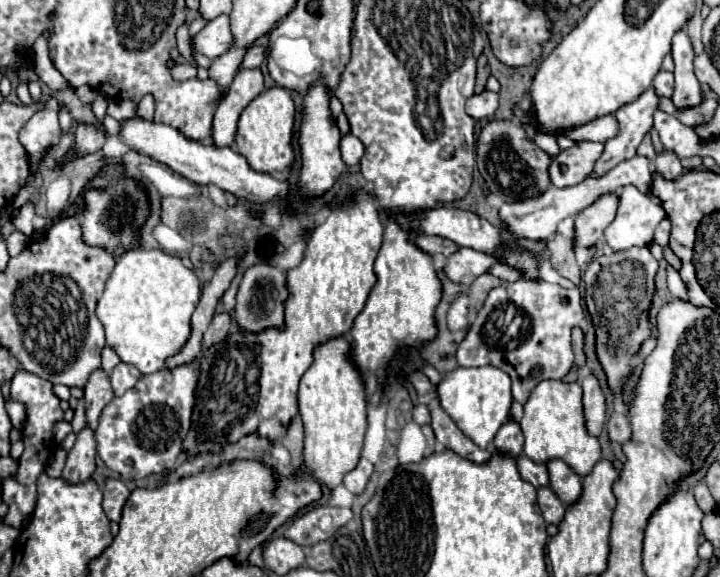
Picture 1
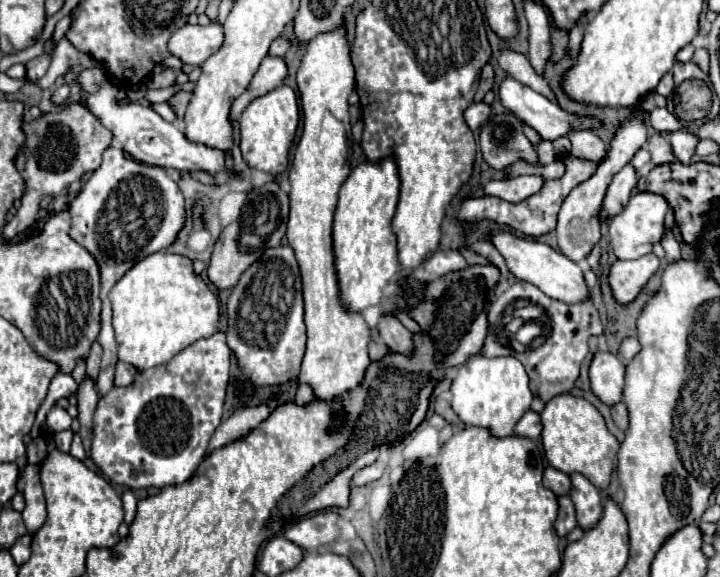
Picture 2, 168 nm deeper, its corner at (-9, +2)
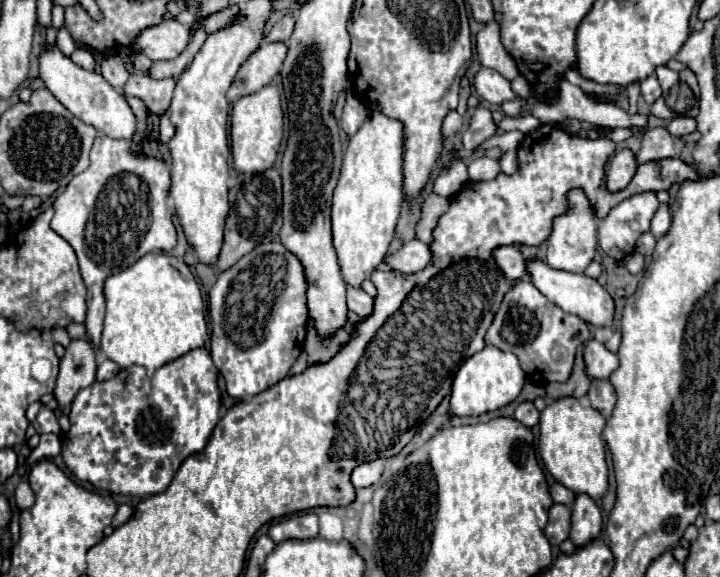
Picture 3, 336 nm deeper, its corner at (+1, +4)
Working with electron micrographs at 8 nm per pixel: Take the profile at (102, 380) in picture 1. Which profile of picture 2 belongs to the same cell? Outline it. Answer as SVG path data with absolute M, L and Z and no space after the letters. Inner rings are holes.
M110 146L102 154L100 168L90 176L78 196L70 202L68 212L72 216L70 236L80 246L84 246L100 266L102 330L98 334L98 342L102 344L104 354L96 388L100 396L104 396L114 386L114 370L118 362L108 292L136 262L140 262L140 258L166 250L176 242L176 236L186 222L184 196L166 170L126 158L126 152L122 148ZM132 184L138 184L136 192Z

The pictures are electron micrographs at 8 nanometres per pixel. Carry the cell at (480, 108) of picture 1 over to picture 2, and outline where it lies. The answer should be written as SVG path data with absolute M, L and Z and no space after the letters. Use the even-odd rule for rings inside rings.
M484 102L472 104L472 106L464 112L464 120L466 120L466 124L468 124L468 128L470 128L472 132L478 132L480 124L482 124L484 120L488 120L488 116L490 116L490 106L486 106Z

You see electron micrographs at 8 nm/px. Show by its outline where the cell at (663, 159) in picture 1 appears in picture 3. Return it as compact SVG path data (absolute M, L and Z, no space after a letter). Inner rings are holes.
M678 116L668 124L668 132L674 138L682 138L686 134L692 134L696 130L696 120L688 118L688 116Z

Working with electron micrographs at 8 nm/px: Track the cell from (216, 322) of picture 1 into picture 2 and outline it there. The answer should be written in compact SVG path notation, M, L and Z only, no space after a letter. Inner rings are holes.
M216 332L208 340L198 340L192 346L184 348L164 366L138 372L130 386L114 386L106 396L102 396L92 420L90 448L90 458L102 470L102 474L110 482L122 484L130 490L150 486L178 486L186 482L206 456L208 440L212 438L216 426L222 422L226 388L232 368L230 356L232 352L226 344L226 336L222 332Z

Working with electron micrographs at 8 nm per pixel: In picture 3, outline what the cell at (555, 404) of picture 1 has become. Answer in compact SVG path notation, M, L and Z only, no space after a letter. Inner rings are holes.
M560 398L540 412L540 456L546 470L572 492L602 498L608 490L608 466L604 440L600 438L606 418L590 406L582 406L576 398Z

